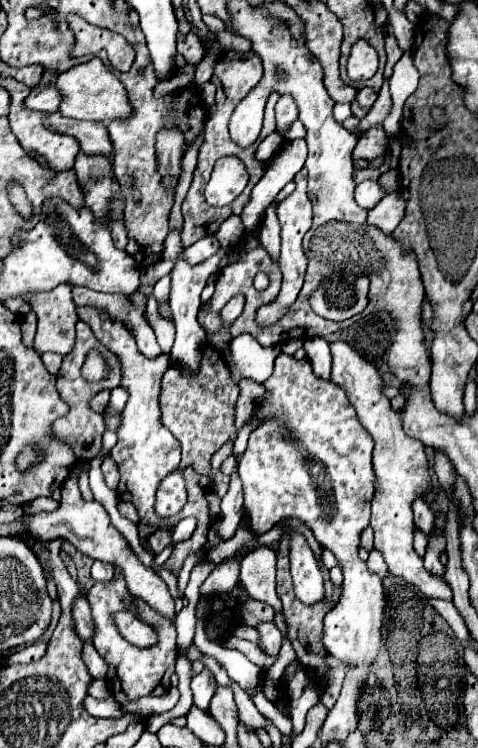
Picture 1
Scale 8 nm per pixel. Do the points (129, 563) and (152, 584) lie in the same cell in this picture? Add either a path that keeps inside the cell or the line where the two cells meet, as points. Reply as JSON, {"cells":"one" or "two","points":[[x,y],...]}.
{"cells":"one","points":[[143,574]]}

